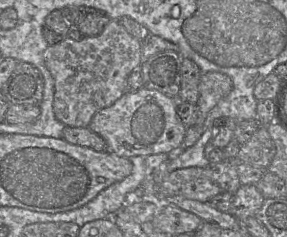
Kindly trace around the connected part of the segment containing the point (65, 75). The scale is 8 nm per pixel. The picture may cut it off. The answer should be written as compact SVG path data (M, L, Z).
M111 20L98 36L83 37L79 41L64 38L55 45L49 45L43 53L43 59L54 79L53 111L57 120L67 127L88 127L99 110L111 106L125 94L128 76L142 64L141 43L117 20Z

